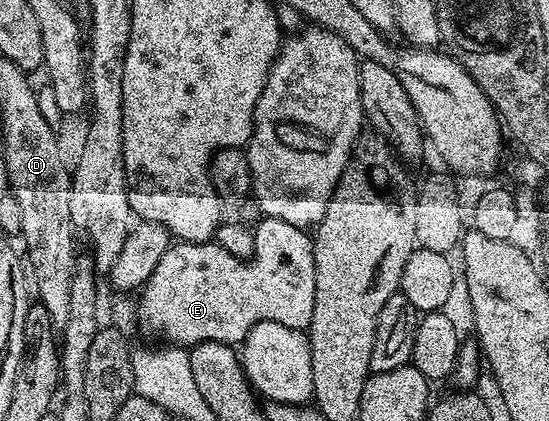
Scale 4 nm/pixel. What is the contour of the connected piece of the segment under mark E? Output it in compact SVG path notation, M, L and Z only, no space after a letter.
M264 217L263 223L259 227L254 227L255 235L255 254L246 260L233 256L225 247L212 240L209 242L181 242L176 241L171 244L161 260L158 261L156 268L153 269L152 275L141 287L143 299L137 302L137 318L151 334L163 338L164 343L190 348L198 342L225 342L228 344L241 344L247 338L247 333L257 324L262 322L276 322L285 324L285 328L306 331L313 320L313 300L315 299L315 261L313 260L313 238L310 233L302 226L285 224L285 220Z

